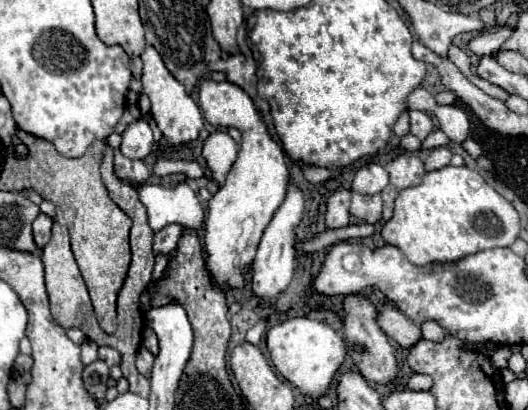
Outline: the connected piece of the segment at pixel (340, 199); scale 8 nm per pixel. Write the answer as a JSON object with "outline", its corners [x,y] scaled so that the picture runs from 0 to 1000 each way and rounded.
{"outline":[[[642,459],[627,473],[616,517],[619,556],[650,556],[661,546],[661,498],[665,498],[665,463]]]}

